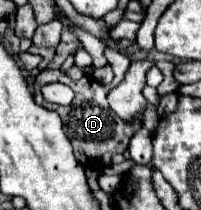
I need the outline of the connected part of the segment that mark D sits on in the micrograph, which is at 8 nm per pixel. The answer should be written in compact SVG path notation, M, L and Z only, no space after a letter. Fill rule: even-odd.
M118 54L114 82L112 82L112 84L102 84L102 86L100 86L98 80L92 80L92 76L84 76L84 78L80 78L78 82L74 82L74 80L70 80L64 72L60 72L60 70L42 70L42 72L36 76L36 80L34 80L34 100L36 100L36 104L40 104L40 106L44 106L44 108L50 108L50 110L56 110L56 112L60 114L60 118L62 118L62 122L64 122L64 132L66 132L66 136L70 138L70 142L72 142L72 146L74 146L74 154L76 154L76 158L78 158L84 166L106 166L106 164L110 164L110 162L108 162L110 156L114 156L114 154L124 154L126 148L128 148L128 144L130 144L130 138L142 128L144 112L138 112L134 120L126 122L126 120L122 120L120 116L116 116L116 114L110 110L108 102L106 102L108 90L114 88L114 86L118 86L118 84L124 80L124 74L126 74L128 66L130 66L130 60L128 60L126 56L122 56L122 54ZM48 82L68 84L68 86L74 90L74 94L76 94L74 100L72 100L72 104L70 104L70 106L58 106L58 104L48 104L48 102L44 102L44 98L42 98L42 94L40 94L40 86L44 86L44 84L48 84Z

